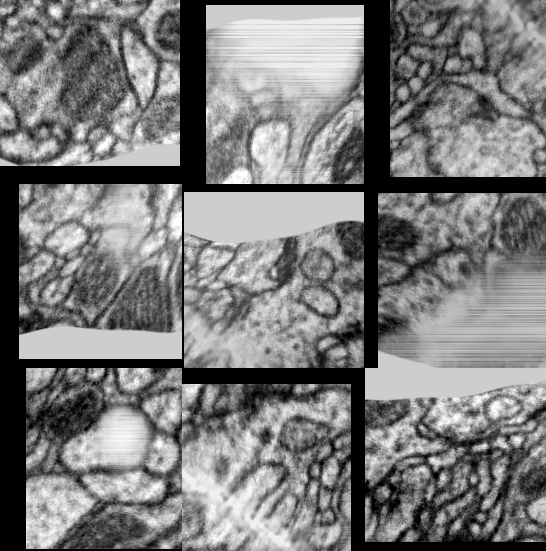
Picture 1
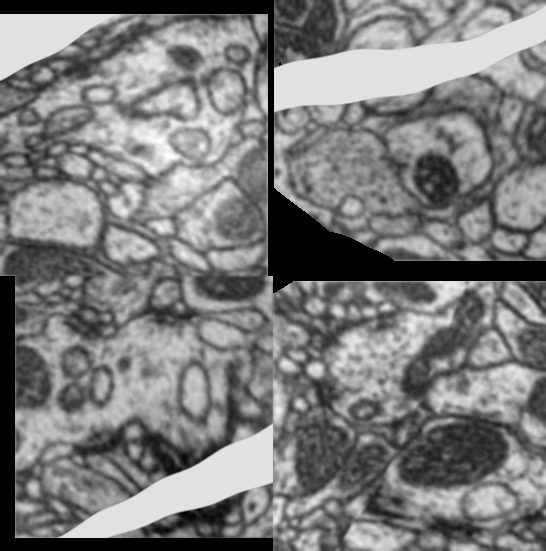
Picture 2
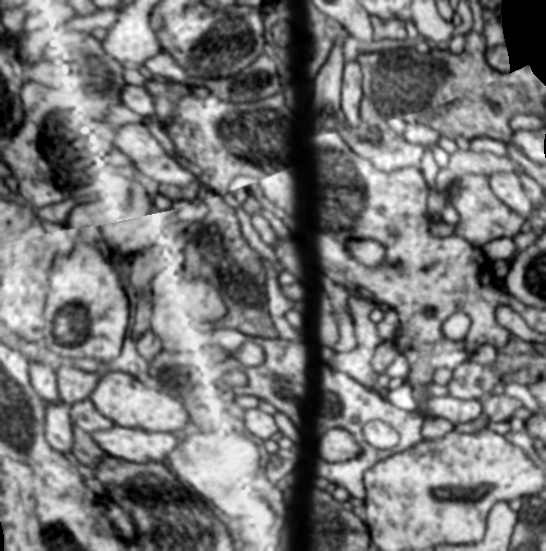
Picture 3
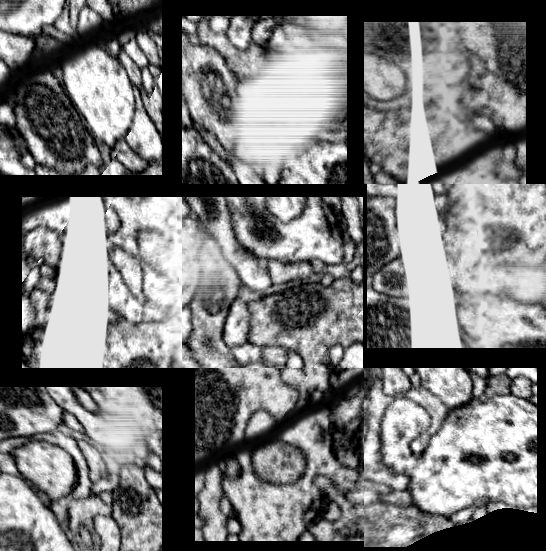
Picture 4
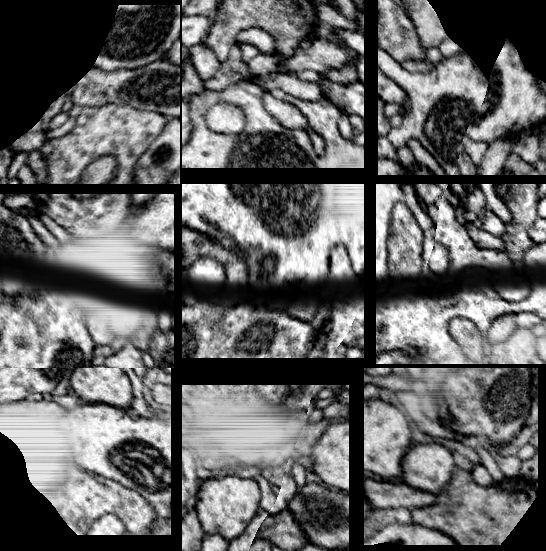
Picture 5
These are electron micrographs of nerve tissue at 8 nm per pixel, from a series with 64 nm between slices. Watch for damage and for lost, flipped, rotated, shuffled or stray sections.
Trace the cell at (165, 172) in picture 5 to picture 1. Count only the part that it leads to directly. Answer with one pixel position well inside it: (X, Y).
(382, 270)

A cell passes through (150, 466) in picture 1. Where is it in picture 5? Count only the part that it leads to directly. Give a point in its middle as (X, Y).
(214, 549)

